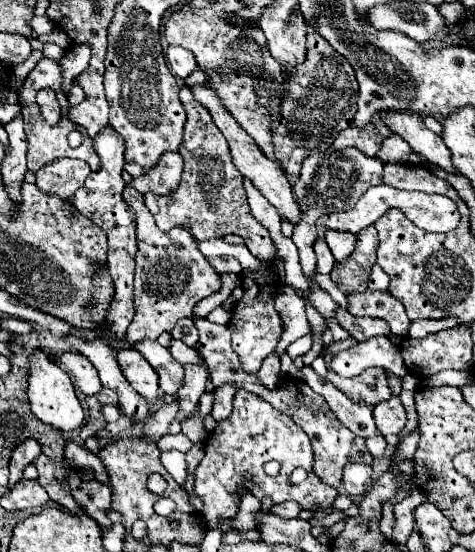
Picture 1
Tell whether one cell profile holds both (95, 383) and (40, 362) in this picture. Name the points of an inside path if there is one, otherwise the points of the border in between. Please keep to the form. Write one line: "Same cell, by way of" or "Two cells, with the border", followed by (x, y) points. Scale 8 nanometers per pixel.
Two cells, with the border (60, 362), (62, 369), (65, 369), (70, 374), (74, 387), (76, 387), (79, 396), (82, 398)

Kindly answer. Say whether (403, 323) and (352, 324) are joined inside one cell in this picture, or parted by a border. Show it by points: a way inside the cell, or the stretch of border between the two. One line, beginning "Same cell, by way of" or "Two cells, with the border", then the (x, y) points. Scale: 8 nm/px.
Two cells, with the border (347, 309), (351, 314), (357, 315), (358, 317), (382, 318), (382, 321), (387, 321), (389, 323), (391, 333)

